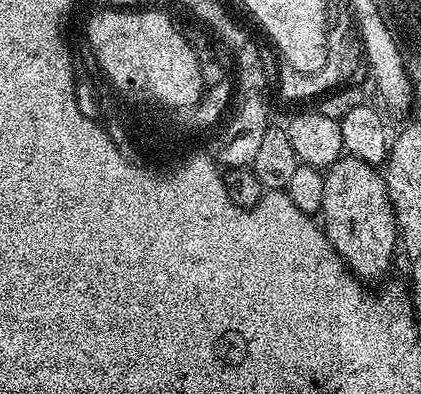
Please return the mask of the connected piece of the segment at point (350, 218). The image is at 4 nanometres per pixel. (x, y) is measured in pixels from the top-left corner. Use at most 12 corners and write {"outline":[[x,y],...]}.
{"outline":[[342,155],[324,173],[324,234],[361,282],[398,253],[383,172]]}

